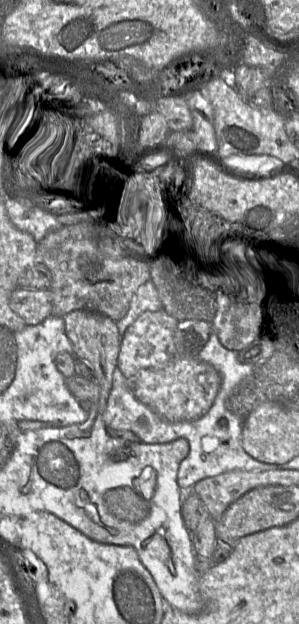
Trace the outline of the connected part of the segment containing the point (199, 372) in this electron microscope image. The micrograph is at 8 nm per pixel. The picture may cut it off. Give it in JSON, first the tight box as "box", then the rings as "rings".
{"box":[128,357,221,423],"rings":[[[198,357],[173,358],[162,366],[141,370],[128,381],[136,399],[170,423],[192,421],[205,415],[213,406],[221,385],[219,373]]]}

